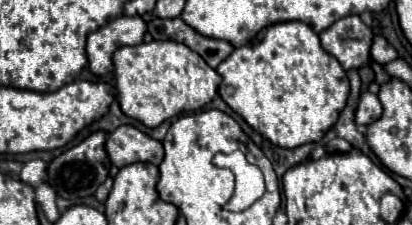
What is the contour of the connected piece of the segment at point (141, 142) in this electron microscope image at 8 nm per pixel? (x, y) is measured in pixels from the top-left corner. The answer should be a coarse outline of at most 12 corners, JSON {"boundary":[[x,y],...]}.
{"boundary":[[131,125],[109,133],[105,149],[115,167],[159,165],[161,141]]}

